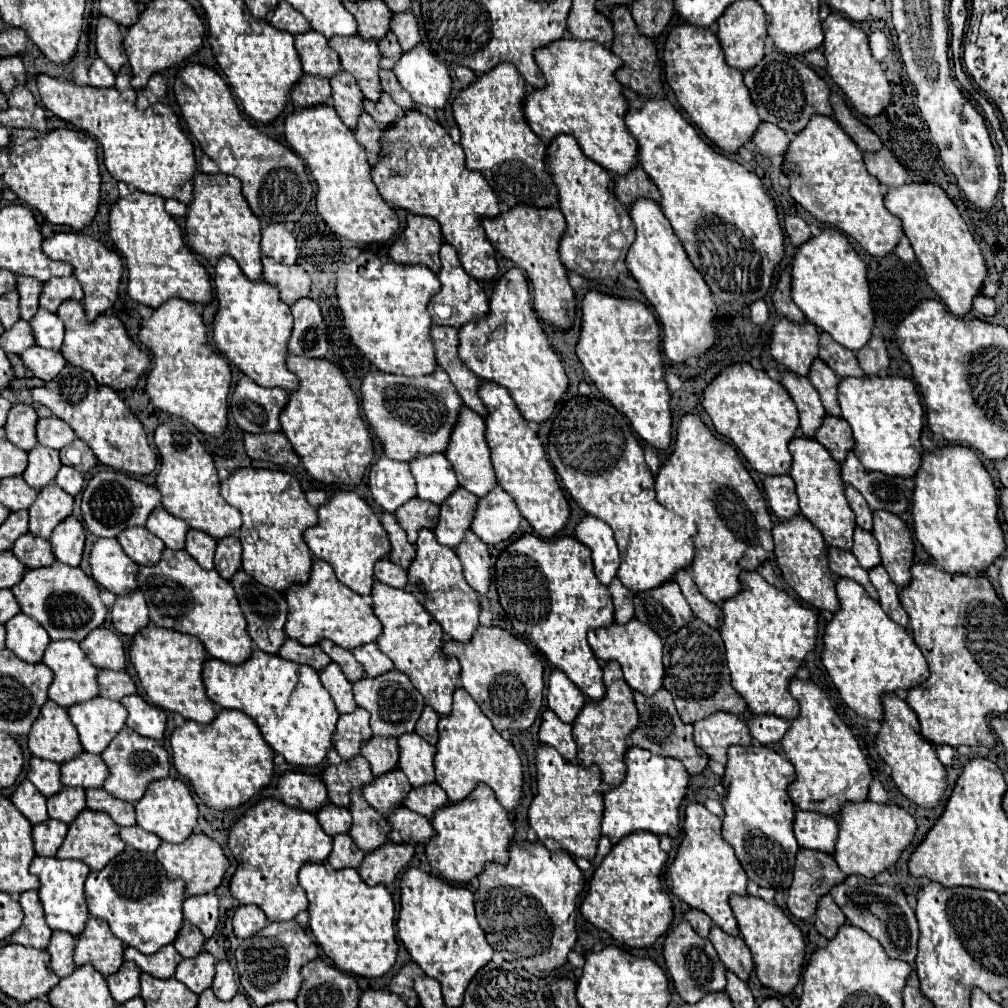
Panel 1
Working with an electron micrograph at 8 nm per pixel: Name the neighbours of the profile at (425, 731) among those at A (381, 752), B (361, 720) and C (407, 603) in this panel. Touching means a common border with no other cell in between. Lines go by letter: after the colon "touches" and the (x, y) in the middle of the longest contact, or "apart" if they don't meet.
A: apart
B: apart
C: touches (433, 709)

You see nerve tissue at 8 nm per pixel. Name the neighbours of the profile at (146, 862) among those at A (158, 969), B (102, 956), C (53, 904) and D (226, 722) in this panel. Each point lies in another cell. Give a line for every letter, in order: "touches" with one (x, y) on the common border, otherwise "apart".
A: touches (142, 952)
B: touches (109, 928)
C: touches (84, 895)
D: apart

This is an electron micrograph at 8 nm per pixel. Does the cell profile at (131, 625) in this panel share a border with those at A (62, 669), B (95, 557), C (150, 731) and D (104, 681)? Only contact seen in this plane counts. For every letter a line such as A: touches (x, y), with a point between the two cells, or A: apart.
A: apart
B: touches (127, 591)
C: apart
D: apart

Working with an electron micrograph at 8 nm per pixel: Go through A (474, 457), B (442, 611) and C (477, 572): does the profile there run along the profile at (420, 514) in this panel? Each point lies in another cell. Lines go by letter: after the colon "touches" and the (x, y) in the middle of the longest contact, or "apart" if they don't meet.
A: apart
B: touches (418, 532)
C: apart

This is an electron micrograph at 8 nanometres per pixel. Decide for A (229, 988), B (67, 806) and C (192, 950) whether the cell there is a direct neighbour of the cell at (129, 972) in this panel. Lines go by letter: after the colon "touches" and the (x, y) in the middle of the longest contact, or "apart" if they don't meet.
A: apart
B: apart
C: apart

